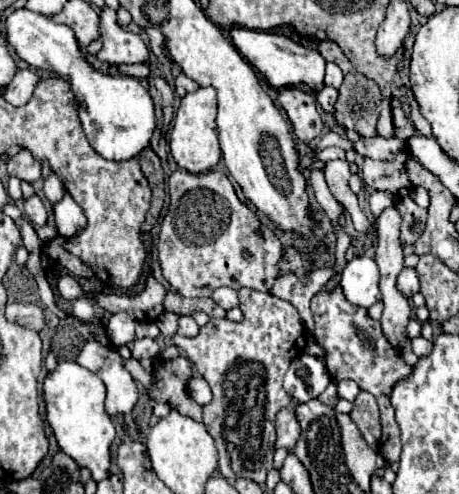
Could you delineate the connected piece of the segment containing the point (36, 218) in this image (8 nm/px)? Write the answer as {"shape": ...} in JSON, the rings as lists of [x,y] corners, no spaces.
{"shape":[[[33,195],[31,199],[25,201],[25,215],[29,217],[29,221],[35,225],[35,227],[43,227],[47,223],[47,211],[45,211],[45,205],[43,201]]]}

